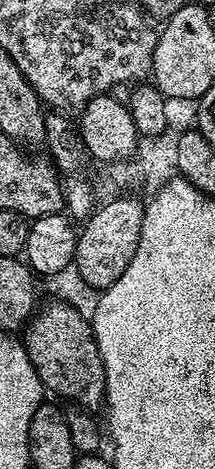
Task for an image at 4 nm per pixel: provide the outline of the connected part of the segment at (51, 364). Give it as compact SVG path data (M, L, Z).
M51 301L45 308L41 307L25 325L22 345L29 361L35 368L37 381L47 390L68 400L76 400L81 409L89 412L105 403L105 372L91 321L83 319L75 307L64 301Z

